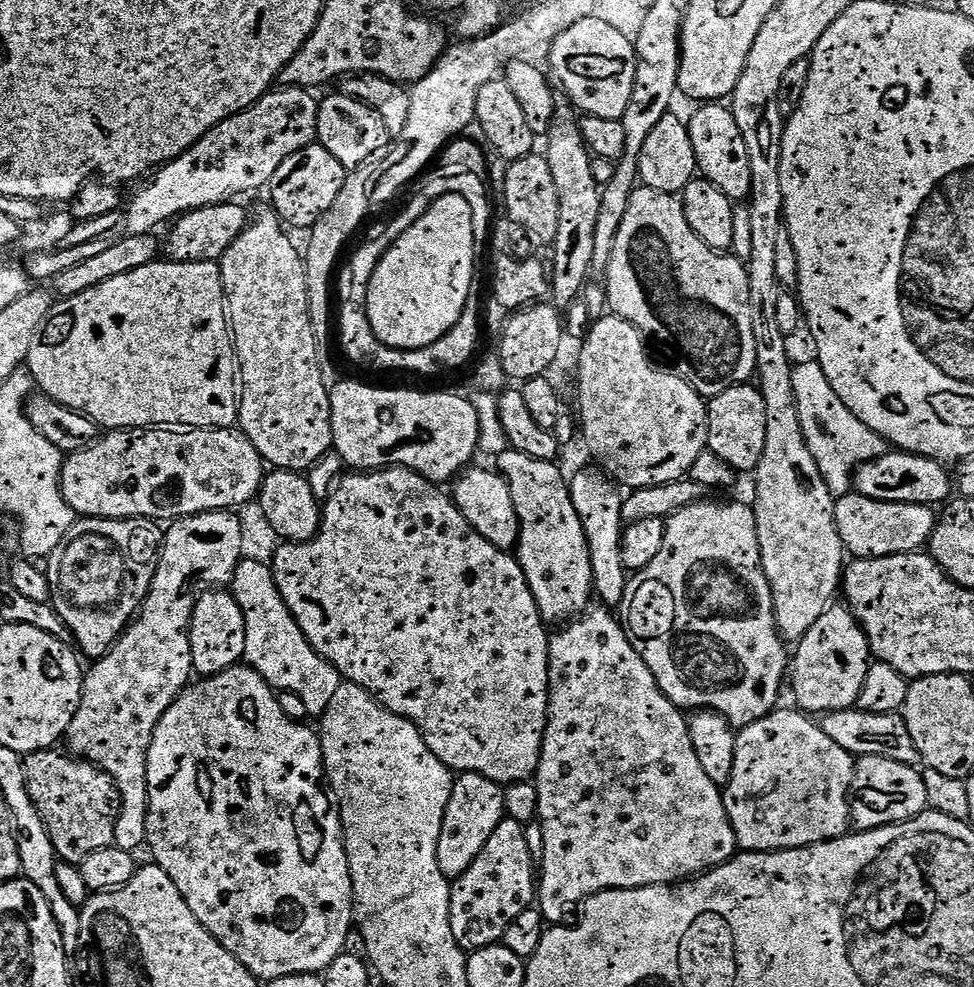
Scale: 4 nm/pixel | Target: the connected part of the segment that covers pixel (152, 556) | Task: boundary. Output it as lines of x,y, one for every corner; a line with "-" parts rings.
80,518
65,534
62,542
58,542
56,549
47,556
46,571
52,591
50,605
69,628
75,647
85,657
88,655
99,658
106,655
124,635
125,628
136,619
152,585
161,547
162,528
155,520

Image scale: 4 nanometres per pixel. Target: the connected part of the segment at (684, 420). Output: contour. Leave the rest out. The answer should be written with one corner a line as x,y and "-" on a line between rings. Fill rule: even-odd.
605,314
589,327
579,345
580,369
576,372
576,392
580,395
578,428
582,442
592,451
597,465
617,485
628,490
662,486
683,480
691,473
698,454
708,447
708,405
675,371
663,372
652,365
644,349
645,337
620,316

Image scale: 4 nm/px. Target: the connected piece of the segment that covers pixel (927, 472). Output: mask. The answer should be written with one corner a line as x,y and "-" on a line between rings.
899,450
885,451
884,455
866,462
857,468
854,477
854,488
866,498
874,498
882,502
898,502
899,504
943,505
954,496
954,476
947,472
945,465
928,456
915,456
912,452

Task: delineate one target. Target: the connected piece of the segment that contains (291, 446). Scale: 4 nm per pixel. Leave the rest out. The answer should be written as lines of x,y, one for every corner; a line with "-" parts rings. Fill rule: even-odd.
264,206
260,213
255,213
254,219
245,228
244,233
226,249
220,257
220,277
224,283
224,299
228,313
228,323
238,361
238,384
242,391
238,396
238,424
248,441
256,447
258,454
273,469
285,472
298,472
301,474
311,470
321,459
330,452
332,448
332,398
329,385
324,385
324,372
320,369
322,358
316,349
314,342
314,330
310,318
310,302
308,301
308,287
306,286
306,270
304,269
304,258
301,249
292,245
292,240
287,236
285,225
279,216
272,211
271,207

